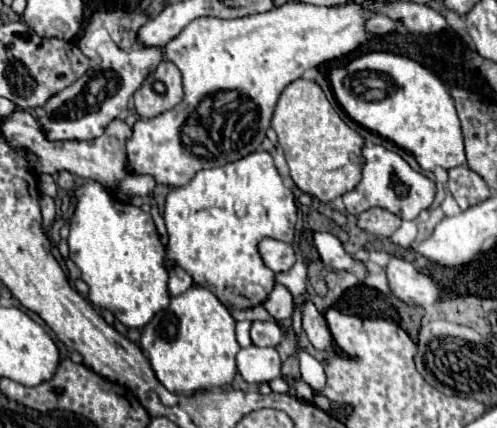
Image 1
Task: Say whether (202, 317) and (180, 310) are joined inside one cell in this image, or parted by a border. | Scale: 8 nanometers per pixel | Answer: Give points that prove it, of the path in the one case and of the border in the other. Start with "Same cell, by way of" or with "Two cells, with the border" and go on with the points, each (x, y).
Same cell, by way of (192, 309)

